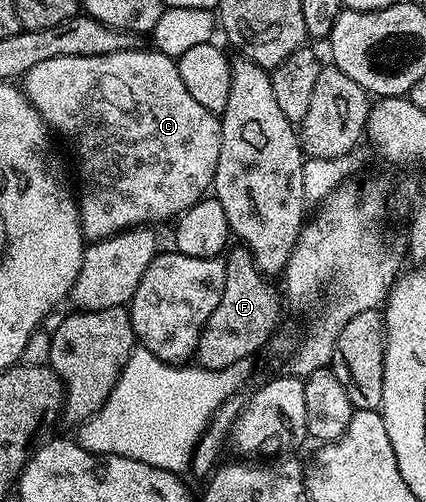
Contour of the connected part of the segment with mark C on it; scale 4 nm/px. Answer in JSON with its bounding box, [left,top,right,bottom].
[22,49,220,241]

